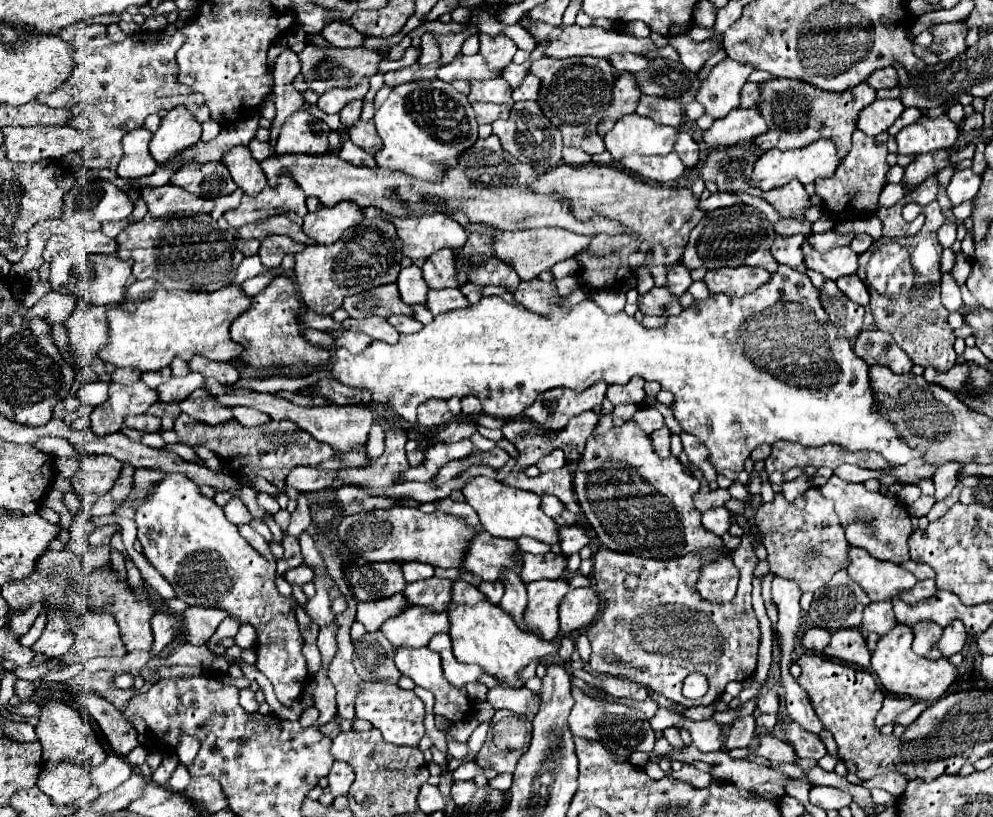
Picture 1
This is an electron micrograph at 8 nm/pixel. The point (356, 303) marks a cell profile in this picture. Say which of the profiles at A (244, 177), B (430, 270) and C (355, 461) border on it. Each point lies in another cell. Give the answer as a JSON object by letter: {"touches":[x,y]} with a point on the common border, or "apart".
{"A":"apart","B":"apart","C":"apart"}

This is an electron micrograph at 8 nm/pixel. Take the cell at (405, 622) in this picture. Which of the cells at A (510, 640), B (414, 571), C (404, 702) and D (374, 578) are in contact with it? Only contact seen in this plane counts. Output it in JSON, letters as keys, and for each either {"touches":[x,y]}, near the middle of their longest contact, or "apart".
{"A":{"touches":[449,620]},"B":"apart","C":"apart","D":"apart"}

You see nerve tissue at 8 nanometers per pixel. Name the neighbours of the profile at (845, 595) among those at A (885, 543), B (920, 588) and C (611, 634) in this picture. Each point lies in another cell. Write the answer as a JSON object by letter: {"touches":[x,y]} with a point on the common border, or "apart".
{"A":"apart","B":"apart","C":"apart"}

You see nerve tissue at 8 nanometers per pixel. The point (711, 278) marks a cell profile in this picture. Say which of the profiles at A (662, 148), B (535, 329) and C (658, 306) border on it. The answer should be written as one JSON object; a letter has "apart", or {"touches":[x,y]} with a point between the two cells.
{"A":"apart","B":{"touches":[743,295]},"C":"apart"}

